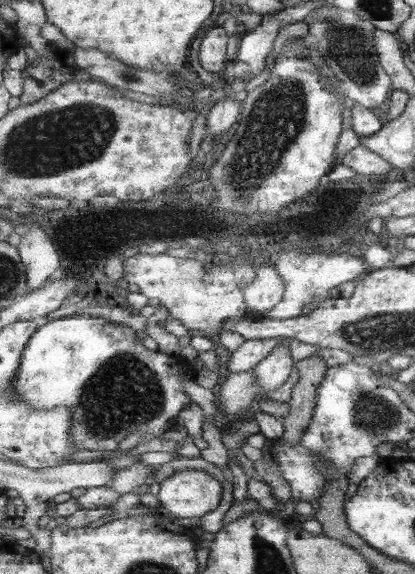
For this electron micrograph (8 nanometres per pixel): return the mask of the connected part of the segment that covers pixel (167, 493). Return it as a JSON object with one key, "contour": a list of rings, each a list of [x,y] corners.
{"contour":[[[204,470],[179,471],[160,484],[158,502],[176,518],[202,518],[222,504],[223,483]]]}

